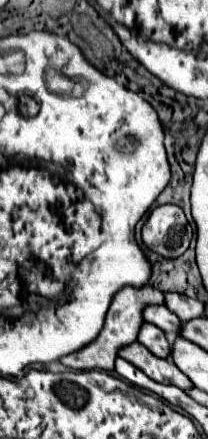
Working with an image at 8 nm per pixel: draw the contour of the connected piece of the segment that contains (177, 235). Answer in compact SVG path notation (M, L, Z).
M158 205L142 227L142 243L166 259L180 257L192 241L192 227L178 205Z

